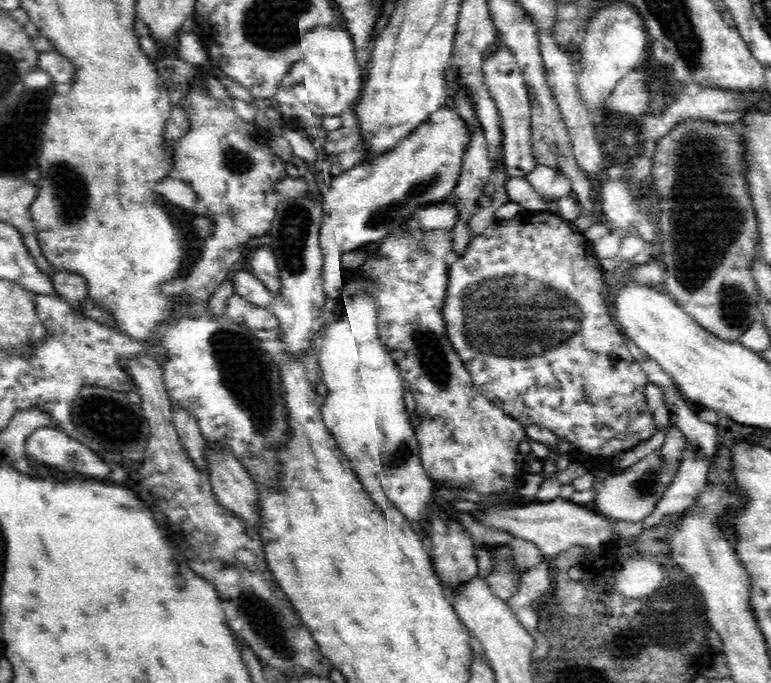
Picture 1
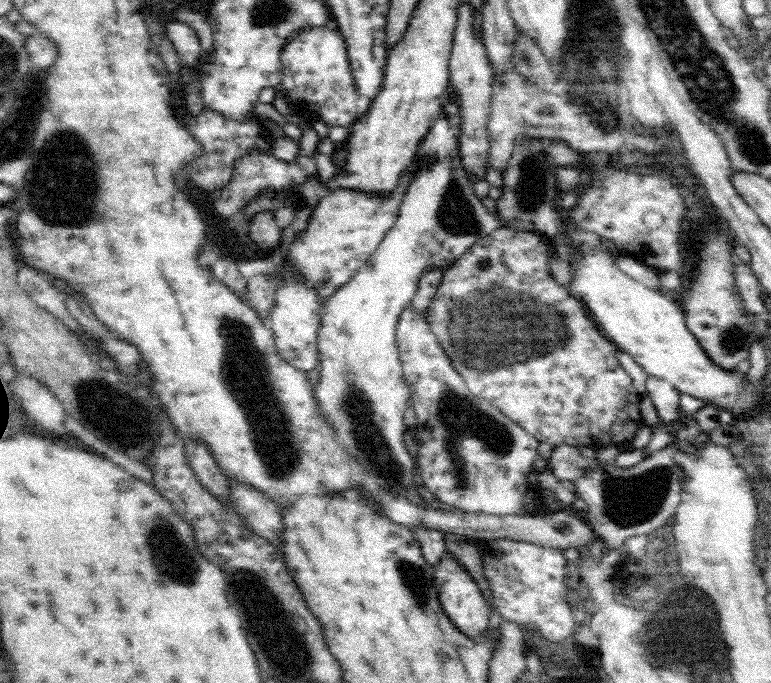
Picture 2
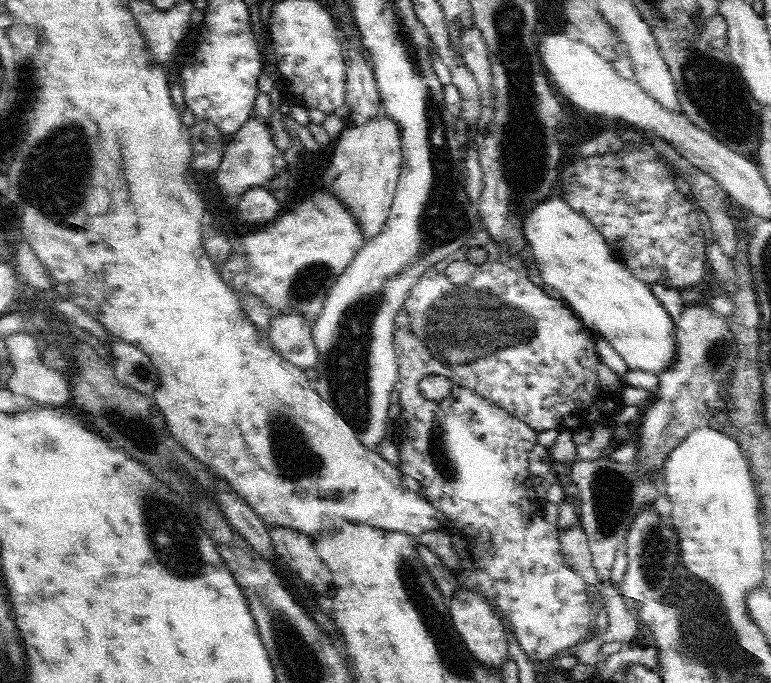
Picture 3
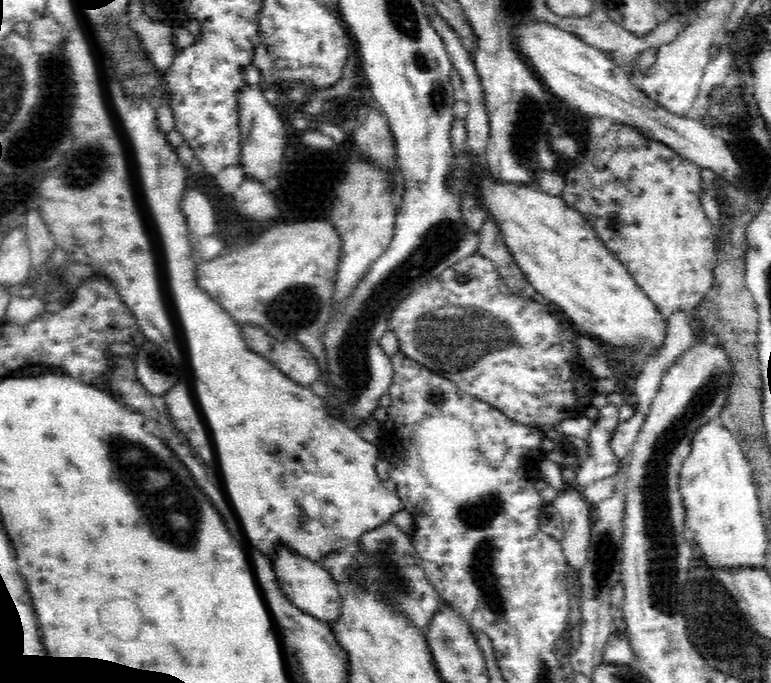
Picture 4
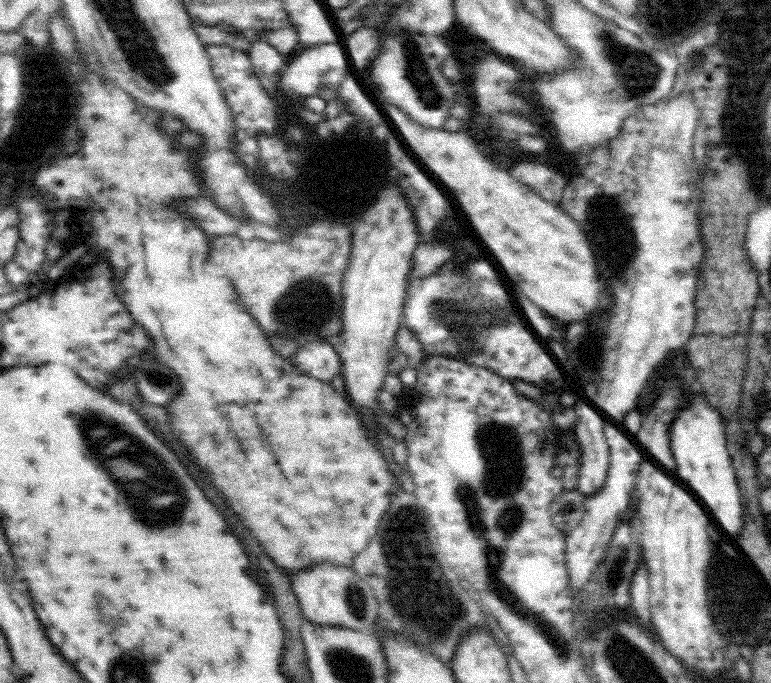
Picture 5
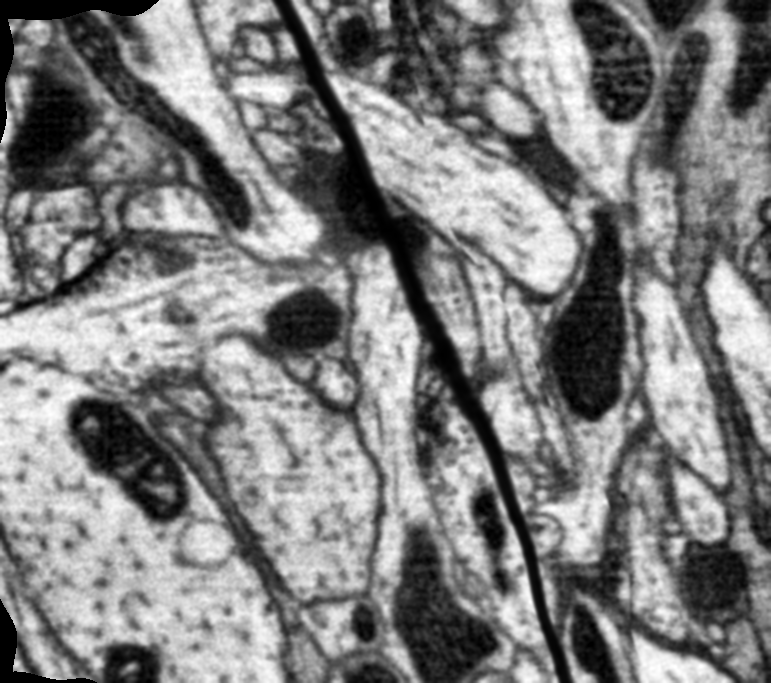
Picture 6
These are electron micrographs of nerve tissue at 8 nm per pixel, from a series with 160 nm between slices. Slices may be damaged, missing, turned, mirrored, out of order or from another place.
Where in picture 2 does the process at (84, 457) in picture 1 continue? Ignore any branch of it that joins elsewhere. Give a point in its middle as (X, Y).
(41, 406)

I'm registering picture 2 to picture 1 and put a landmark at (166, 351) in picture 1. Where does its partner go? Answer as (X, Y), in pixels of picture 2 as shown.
(164, 339)

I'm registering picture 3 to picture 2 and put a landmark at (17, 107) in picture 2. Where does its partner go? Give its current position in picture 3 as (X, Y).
(7, 101)

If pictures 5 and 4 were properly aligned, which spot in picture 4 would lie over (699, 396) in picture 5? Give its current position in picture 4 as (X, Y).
(707, 388)

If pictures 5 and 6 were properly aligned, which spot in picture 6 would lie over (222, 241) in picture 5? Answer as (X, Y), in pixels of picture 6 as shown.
(233, 249)

